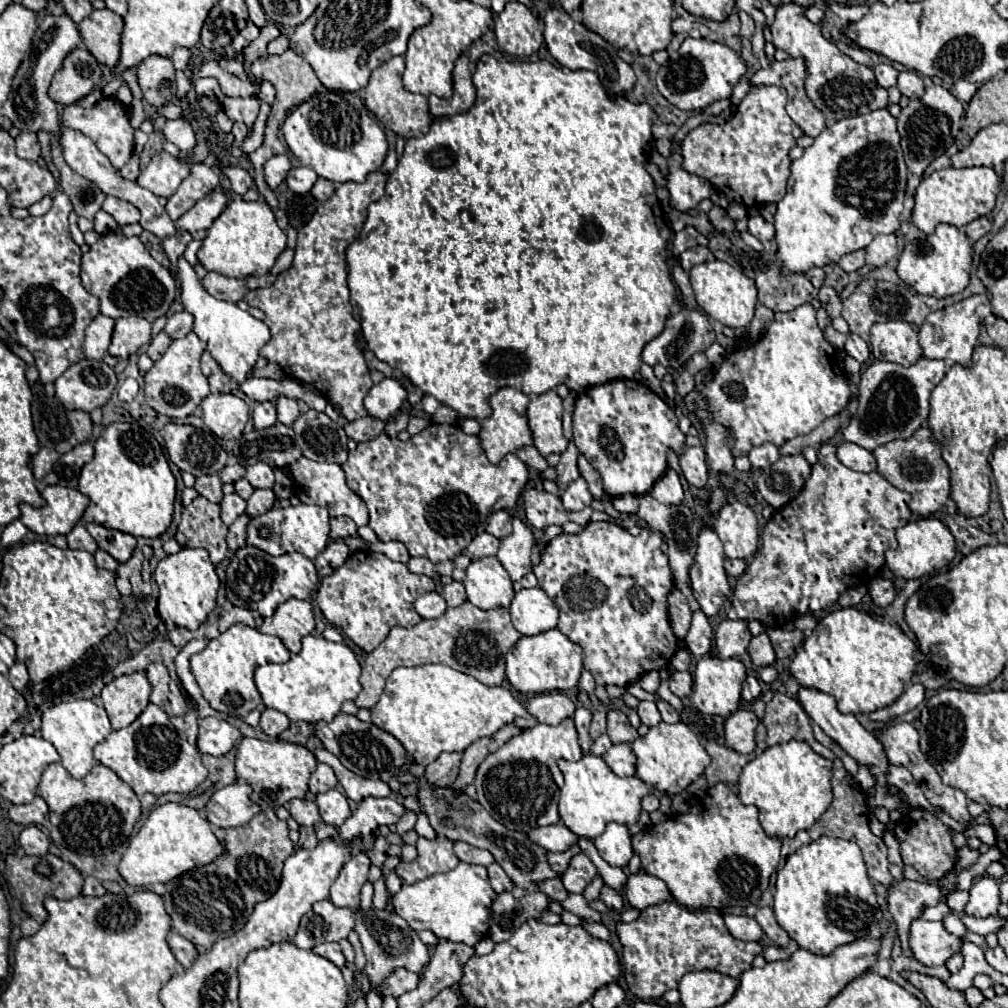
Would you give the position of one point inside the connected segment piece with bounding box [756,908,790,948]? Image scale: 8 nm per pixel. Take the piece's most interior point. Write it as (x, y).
(765, 917)

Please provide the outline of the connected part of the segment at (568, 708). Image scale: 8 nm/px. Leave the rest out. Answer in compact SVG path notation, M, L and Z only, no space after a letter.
M544 692L528 700L528 712L542 724L560 724L574 714L574 702L560 692Z

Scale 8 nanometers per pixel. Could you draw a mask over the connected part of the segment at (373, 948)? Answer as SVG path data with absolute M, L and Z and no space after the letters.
M368 910L368 912L356 912L356 932L360 934L360 942L366 954L366 968L364 972L370 978L370 990L380 996L380 988L394 972L396 968L408 968L412 972L420 972L428 960L430 950L428 946L418 938L418 934L402 920L398 914L390 914L386 910Z

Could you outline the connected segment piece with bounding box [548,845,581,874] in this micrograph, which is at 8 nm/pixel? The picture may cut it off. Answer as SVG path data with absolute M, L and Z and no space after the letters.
M577 845L572 846L570 850L566 850L566 852L562 852L562 854L548 854L548 862L552 864L552 868L556 870L556 872L566 872L566 868L568 868L568 862L570 862L570 858L574 856L574 854L578 854L581 852L580 848Z

